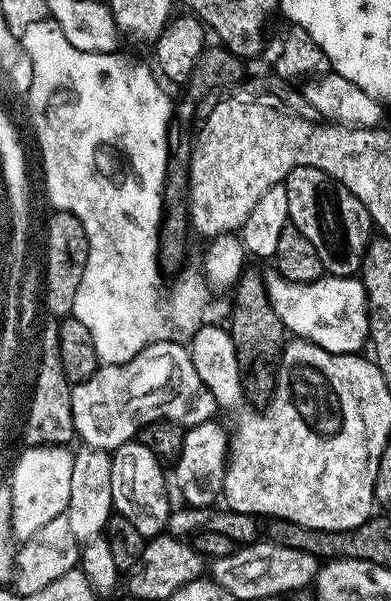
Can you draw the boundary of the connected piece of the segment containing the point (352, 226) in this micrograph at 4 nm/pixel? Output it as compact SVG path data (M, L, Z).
M299 166L290 171L283 181L286 197L290 199L289 223L318 248L318 260L322 260L325 275L334 278L351 278L359 275L360 265L364 263L364 253L374 234L374 223L368 209L342 183L335 182L326 172L309 166Z

